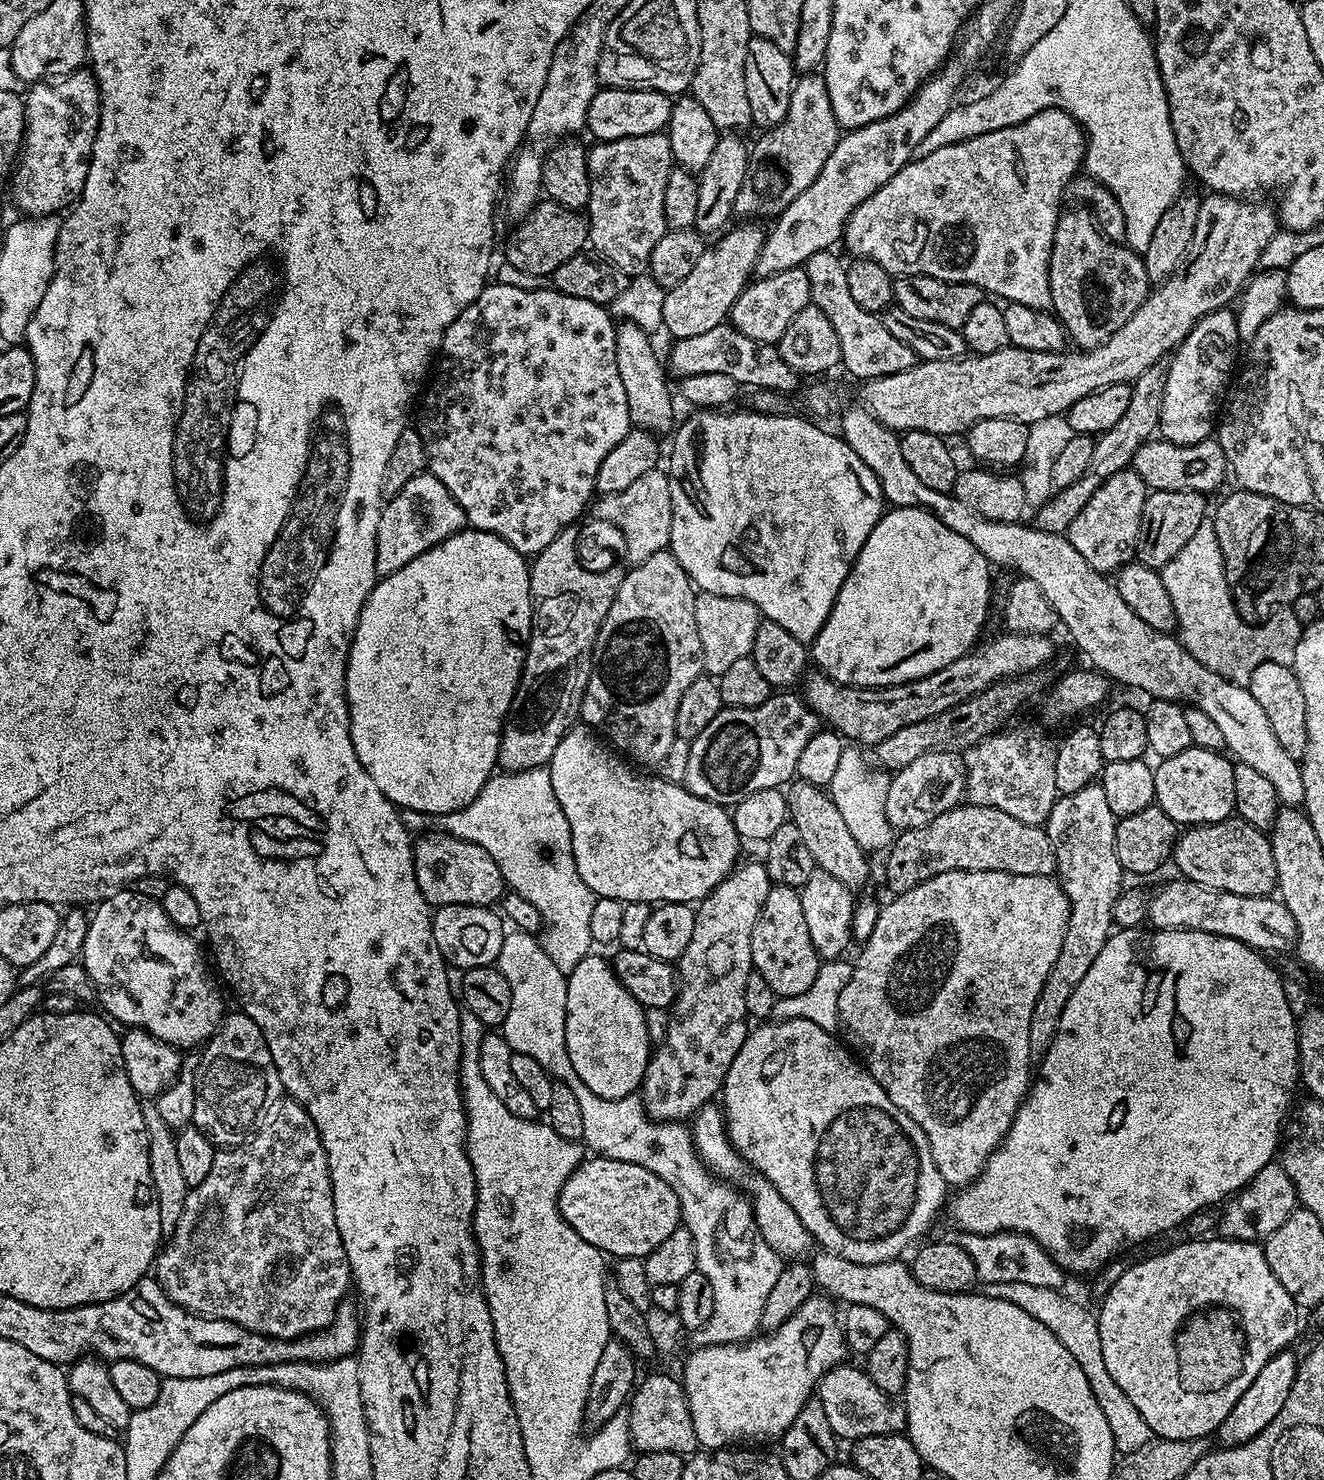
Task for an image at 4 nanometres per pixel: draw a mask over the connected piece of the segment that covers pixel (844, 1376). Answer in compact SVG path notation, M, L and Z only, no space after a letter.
M848 1367L833 1368L818 1384L818 1400L820 1396L820 1404L824 1407L822 1416L828 1421L833 1435L841 1441L855 1442L867 1436L891 1436L903 1433L908 1426L908 1413L903 1403L896 1401L895 1404L892 1401L895 1399L889 1393L883 1392L868 1377L863 1367Z

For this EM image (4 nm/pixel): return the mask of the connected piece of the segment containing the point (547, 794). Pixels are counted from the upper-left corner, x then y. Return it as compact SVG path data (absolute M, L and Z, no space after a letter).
M527 768L524 772L511 774L493 774L484 784L484 789L466 806L457 812L446 814L442 818L443 831L474 842L494 858L500 873L504 875L505 885L511 891L522 894L530 906L540 912L543 924L542 943L546 954L558 970L565 974L572 972L582 958L593 951L590 938L590 914L594 911L594 902L598 897L582 882L578 874L578 866L572 853L572 831L570 822L566 822L566 814L562 814L562 806L558 806L558 798L554 798L554 786L550 782L550 770L543 768Z

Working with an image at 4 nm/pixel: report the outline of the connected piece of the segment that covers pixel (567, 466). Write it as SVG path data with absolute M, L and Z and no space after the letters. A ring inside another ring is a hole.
M492 282L482 290L482 294L478 294L473 304L466 306L466 310L462 310L462 314L454 318L444 335L442 355L435 369L436 381L427 385L419 405L421 408L418 431L428 455L427 471L438 477L446 486L446 490L450 490L450 494L462 506L467 523L471 527L493 532L495 536L508 541L508 544L514 546L514 550L521 554L542 551L546 546L550 546L550 542L554 542L554 538L563 528L577 523L575 520L583 514L588 499L590 504L596 492L596 479L606 454L610 454L610 450L614 450L614 446L618 446L618 442L622 442L622 438L626 438L626 434L633 427L626 402L626 390L622 390L622 378L618 378L617 325L612 322L613 317L605 305L595 304L586 298L570 298L570 294L562 294L548 286L528 289L519 288L516 284Z

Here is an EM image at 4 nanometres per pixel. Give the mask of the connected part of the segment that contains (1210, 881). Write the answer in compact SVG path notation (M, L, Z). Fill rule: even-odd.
M1229 818L1217 824L1192 826L1185 832L1174 849L1174 864L1176 860L1177 873L1183 879L1243 896L1272 896L1277 891L1272 841L1261 829L1239 818Z

